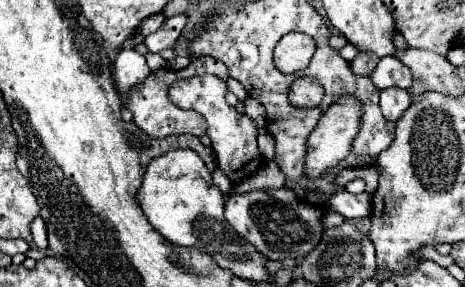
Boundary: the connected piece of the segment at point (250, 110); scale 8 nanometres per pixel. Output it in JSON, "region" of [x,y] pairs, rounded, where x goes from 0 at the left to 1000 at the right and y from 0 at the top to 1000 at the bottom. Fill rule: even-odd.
{"region":[[[544,338],[527,345],[527,394],[548,422],[553,443],[570,443],[570,373],[553,345]]]}

